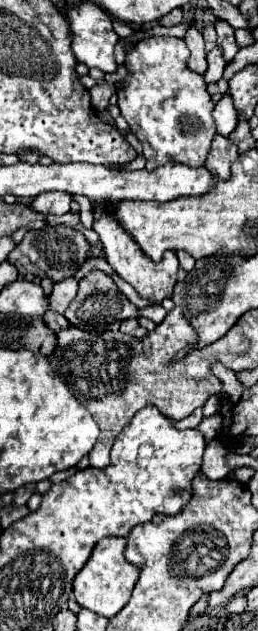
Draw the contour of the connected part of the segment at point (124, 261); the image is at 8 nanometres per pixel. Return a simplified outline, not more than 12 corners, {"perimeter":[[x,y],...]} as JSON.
{"perimeter":[[110,215],[96,221],[110,267],[140,297],[172,297],[176,253],[148,261]]}

